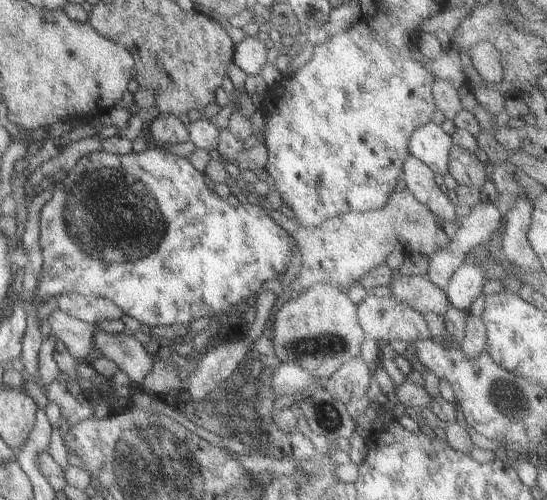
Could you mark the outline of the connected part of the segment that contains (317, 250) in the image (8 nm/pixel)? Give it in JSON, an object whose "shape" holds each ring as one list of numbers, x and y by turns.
{"shape":[[407,189,392,192,382,208,347,211,328,218,312,229,298,226,293,219,286,218,275,208,262,209,279,228,287,232,301,253,300,268,286,287,296,294,318,282,346,290,368,270,382,265,393,250,405,256,420,254,430,257,448,240,443,230,436,226,432,212,419,204]]}

